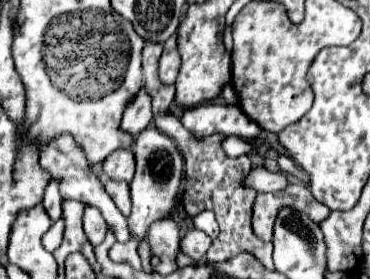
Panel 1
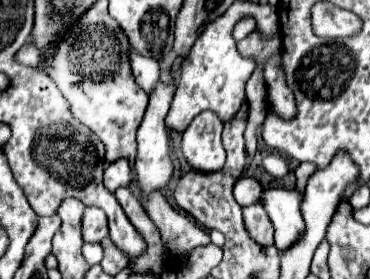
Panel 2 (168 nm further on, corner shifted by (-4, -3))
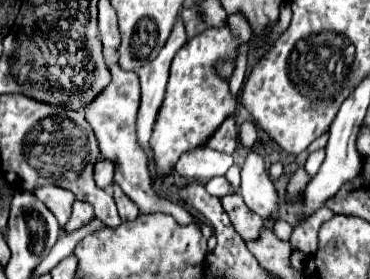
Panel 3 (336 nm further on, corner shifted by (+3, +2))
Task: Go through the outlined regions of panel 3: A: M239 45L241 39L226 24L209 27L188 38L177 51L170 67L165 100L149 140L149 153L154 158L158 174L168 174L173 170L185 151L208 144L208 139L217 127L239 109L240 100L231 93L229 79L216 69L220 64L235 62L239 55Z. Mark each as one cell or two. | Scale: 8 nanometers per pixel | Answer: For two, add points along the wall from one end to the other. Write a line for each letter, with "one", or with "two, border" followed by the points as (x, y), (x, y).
A: one

